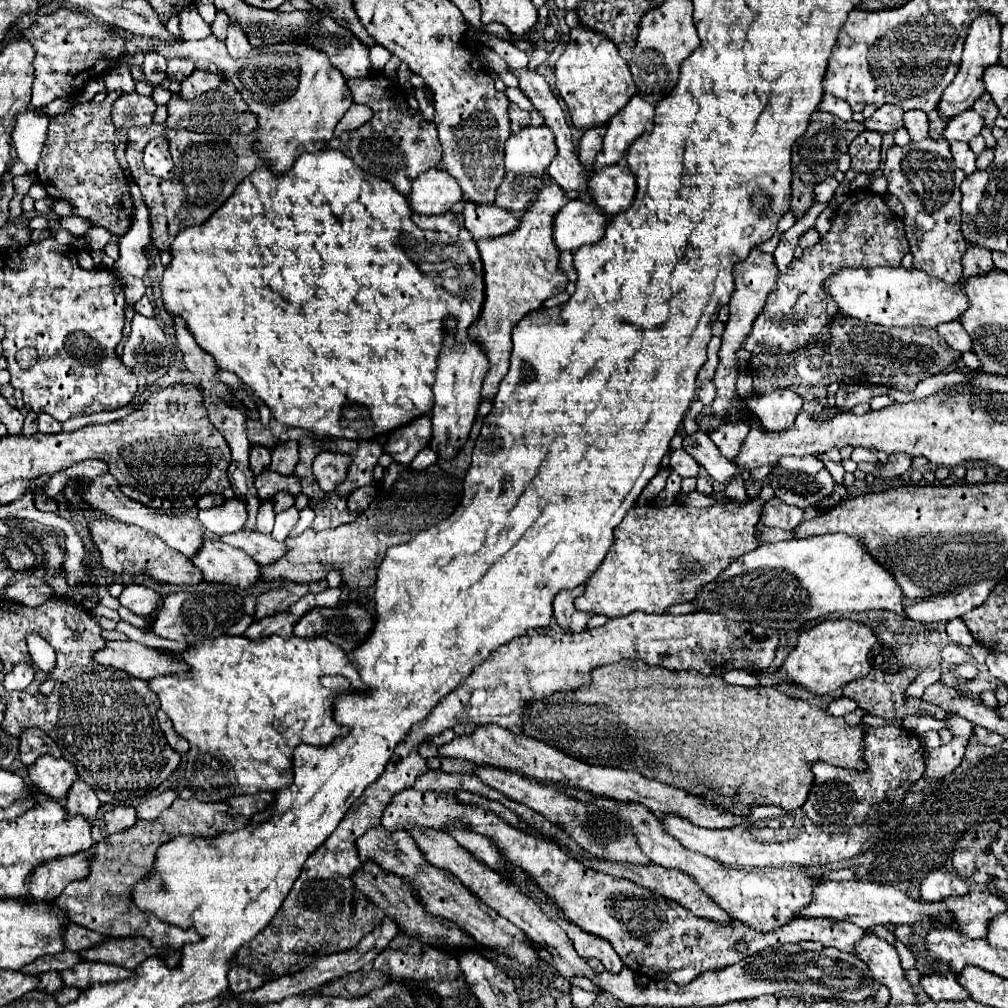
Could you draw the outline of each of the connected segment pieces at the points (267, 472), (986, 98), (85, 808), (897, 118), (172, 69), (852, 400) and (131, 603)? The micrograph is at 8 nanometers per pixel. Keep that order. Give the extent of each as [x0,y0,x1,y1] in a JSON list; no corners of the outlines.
[[255,467,301,499],[973,93,999,127],[65,779,101,819],[865,105,905,135],[167,59,194,83],[836,385,893,413],[119,583,159,615]]

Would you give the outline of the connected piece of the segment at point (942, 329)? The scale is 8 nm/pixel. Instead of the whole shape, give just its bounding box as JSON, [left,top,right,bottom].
[935,321,971,353]

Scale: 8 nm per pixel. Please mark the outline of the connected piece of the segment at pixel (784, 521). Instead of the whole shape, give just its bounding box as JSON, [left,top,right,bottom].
[763,499,803,529]

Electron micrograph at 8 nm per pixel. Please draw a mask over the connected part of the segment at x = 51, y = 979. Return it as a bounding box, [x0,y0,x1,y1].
[37,971,63,993]

